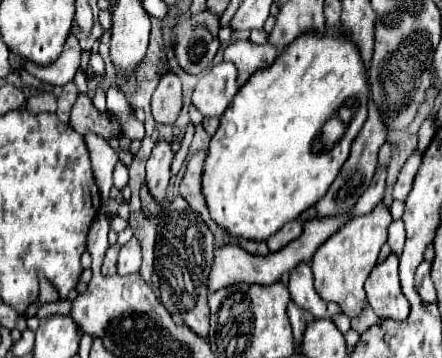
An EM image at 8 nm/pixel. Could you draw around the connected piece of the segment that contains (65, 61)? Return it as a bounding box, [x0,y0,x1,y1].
[26,36,82,86]

